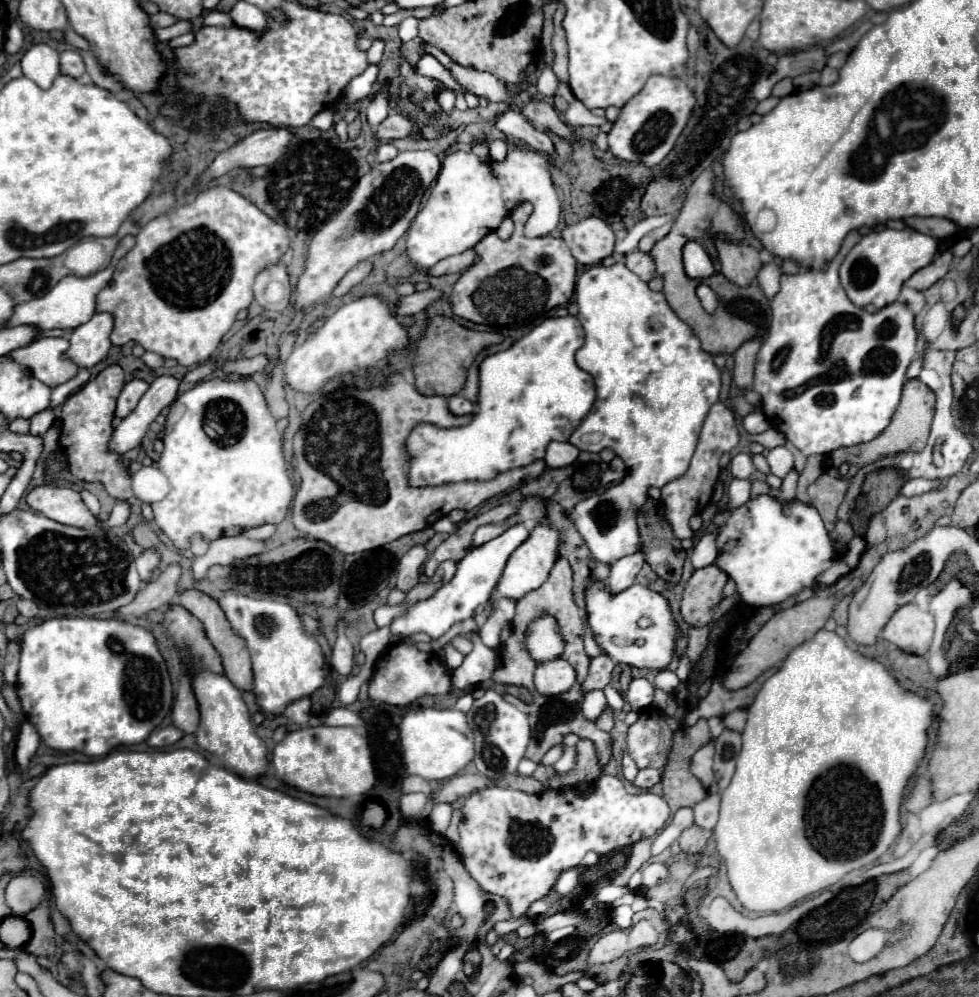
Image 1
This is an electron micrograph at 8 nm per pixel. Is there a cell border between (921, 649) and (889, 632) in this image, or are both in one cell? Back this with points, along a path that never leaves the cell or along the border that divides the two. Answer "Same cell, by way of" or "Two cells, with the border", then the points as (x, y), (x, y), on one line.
Same cell, by way of (907, 637)

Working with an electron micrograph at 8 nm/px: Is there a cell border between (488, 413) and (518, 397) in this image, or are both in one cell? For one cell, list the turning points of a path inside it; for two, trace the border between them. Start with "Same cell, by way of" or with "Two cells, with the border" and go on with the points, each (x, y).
Same cell, by way of (495, 415), (501, 398)

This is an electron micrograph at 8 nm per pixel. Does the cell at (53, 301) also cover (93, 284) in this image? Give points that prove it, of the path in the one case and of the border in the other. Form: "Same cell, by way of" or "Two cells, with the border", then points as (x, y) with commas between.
Same cell, by way of (73, 290)

